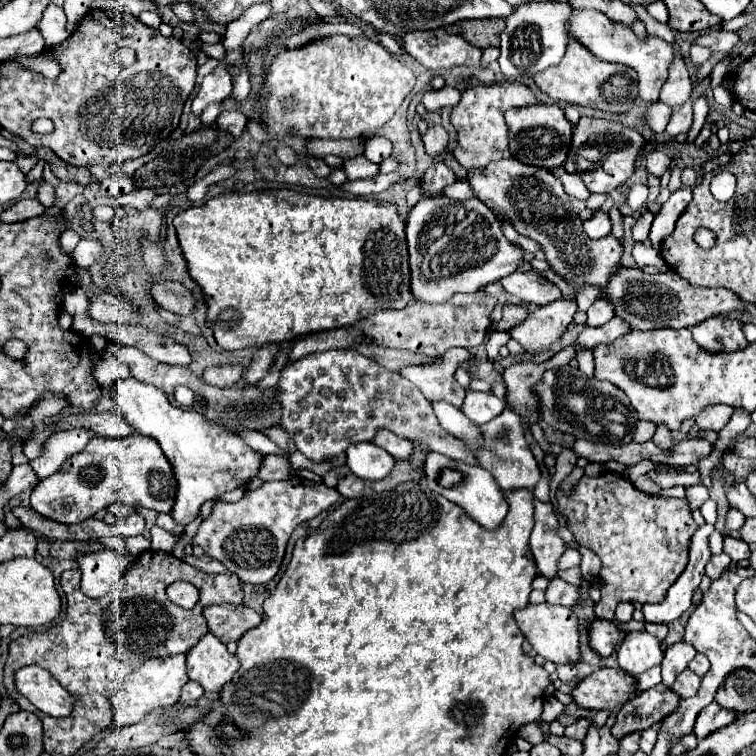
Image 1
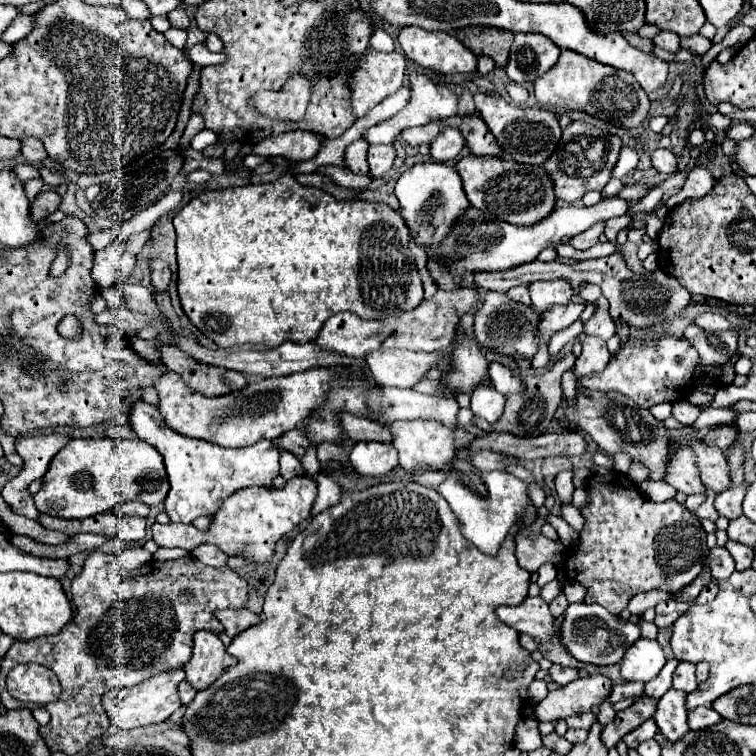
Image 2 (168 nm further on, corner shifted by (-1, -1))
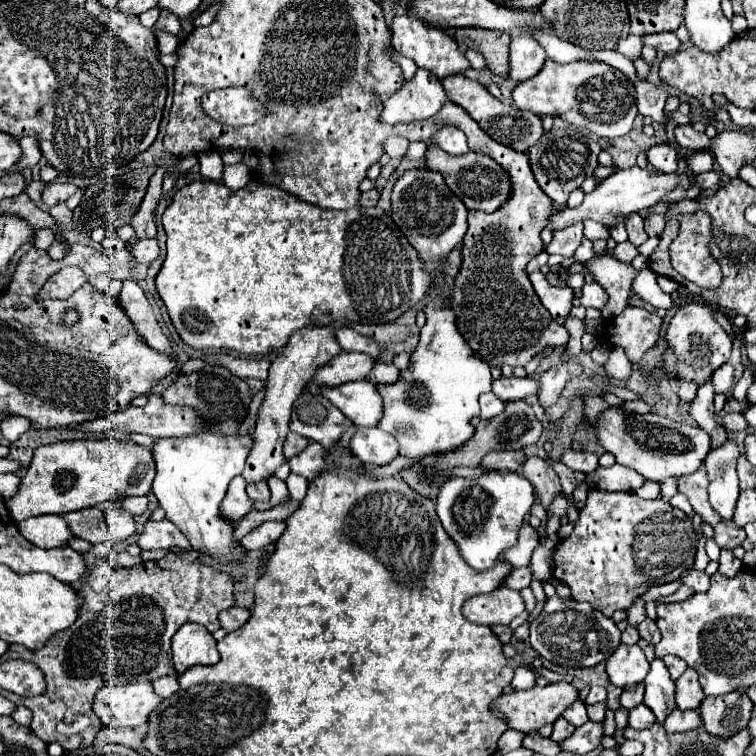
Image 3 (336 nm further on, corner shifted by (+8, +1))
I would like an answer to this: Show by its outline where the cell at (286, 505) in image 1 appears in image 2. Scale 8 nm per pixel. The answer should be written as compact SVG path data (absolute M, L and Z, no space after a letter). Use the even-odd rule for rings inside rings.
M308 476L290 478L282 490L268 490L250 486L226 498L220 510L214 514L210 528L206 532L194 528L192 524L154 524L151 527L154 540L164 548L184 548L194 550L200 544L214 544L226 556L240 556L248 562L268 564L274 556L276 542L288 534L296 524L310 518L316 500L316 482Z

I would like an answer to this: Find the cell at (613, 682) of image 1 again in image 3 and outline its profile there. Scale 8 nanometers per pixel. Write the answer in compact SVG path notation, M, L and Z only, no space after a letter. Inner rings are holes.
M557 682L557 684L547 684L543 688L533 686L531 690L515 690L511 694L503 694L495 702L491 702L491 710L503 714L503 720L507 722L509 728L529 734L529 732L537 732L545 724L553 724L563 714L563 710L573 700L577 700L577 696L579 696L579 692L575 690L573 684Z

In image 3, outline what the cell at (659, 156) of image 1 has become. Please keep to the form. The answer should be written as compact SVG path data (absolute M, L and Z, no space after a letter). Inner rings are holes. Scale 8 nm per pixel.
M665 142L665 144L655 144L647 150L647 158L649 164L653 168L657 168L659 172L673 172L677 170L677 162L679 162L679 152L673 144Z

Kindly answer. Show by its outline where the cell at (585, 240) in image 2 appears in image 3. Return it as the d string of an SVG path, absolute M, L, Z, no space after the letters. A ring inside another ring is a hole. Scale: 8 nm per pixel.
M573 224L563 230L553 232L553 240L545 246L547 254L561 254L561 256L573 256L575 248L583 240L583 224Z

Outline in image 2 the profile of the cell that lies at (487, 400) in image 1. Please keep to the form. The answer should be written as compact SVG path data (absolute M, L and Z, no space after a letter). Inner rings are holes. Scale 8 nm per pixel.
M478 388L476 392L472 392L470 408L476 416L482 416L490 424L494 424L502 416L504 402L506 402L506 398L500 392L496 392L494 388Z

